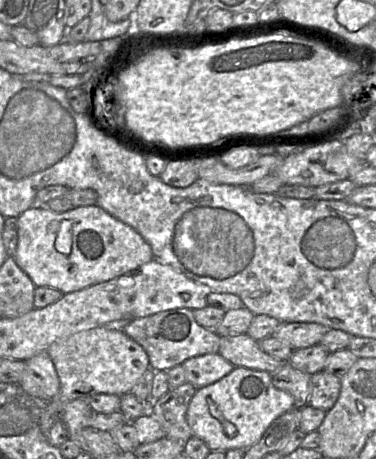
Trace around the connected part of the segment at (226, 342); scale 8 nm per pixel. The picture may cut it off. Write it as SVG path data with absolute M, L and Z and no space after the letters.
M247 334L221 337L218 354L220 354L223 358L225 358L235 367L242 366L255 370L267 371L269 373L278 371L284 362L288 362L288 361L281 361L265 353L260 348L258 342Z

